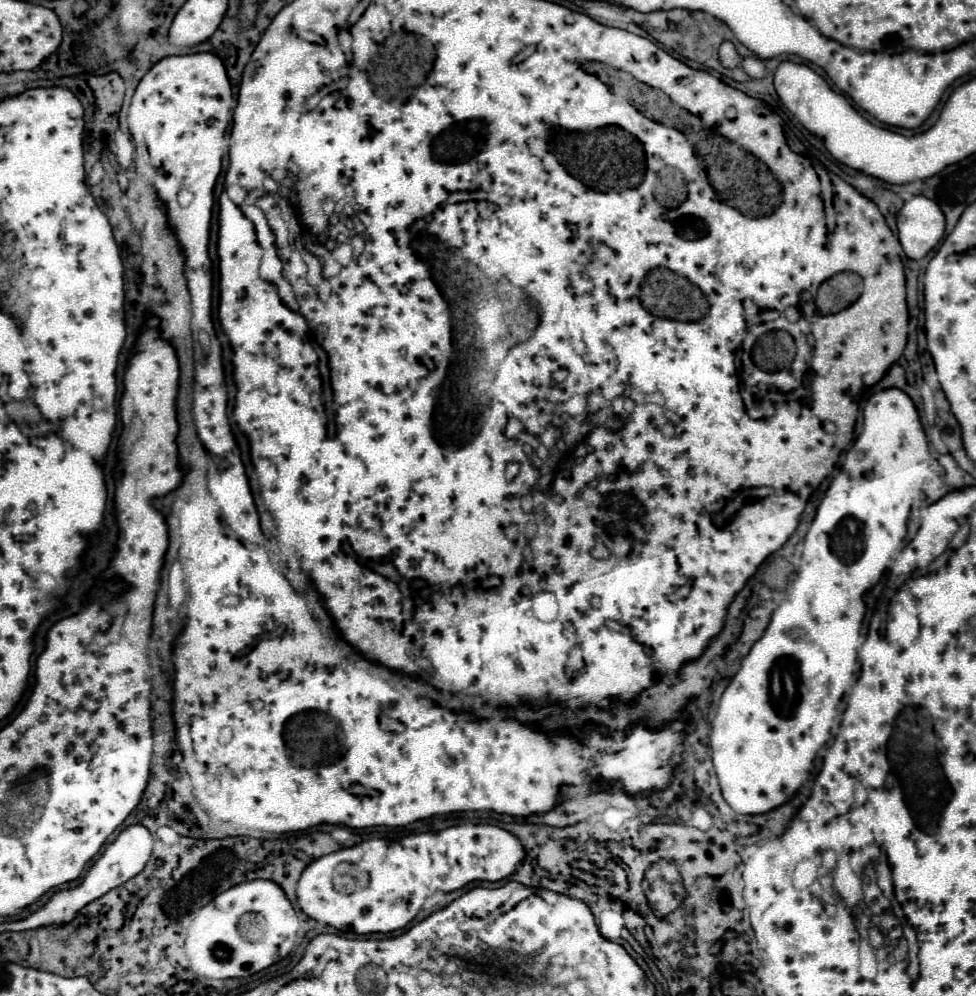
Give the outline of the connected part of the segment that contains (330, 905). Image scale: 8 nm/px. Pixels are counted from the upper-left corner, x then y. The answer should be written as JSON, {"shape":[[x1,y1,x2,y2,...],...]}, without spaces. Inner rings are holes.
{"shape":[[465,824,465,826,445,828,441,832,411,834,397,842,373,838,357,846,333,852,329,856,321,856,321,860,315,860,313,864,309,864,309,868,305,868,297,884,297,898,299,898,301,910,317,922,329,924,337,930,355,930,357,934,376,932,385,934,405,928,415,918,421,904,431,892,435,890,451,892,469,882,499,882,511,876,513,872,517,872,523,858,525,858,525,848,519,842,519,838,491,824],[359,868,369,874,369,886,365,890,355,888,357,886,353,880,355,874,343,874,343,872,361,872]]}

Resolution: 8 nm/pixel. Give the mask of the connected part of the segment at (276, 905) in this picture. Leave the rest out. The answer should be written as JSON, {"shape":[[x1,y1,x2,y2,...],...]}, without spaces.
{"shape":[[273,880,237,884,203,906,187,930,185,952,195,976,245,978,283,960,299,930,299,918,285,892]]}

